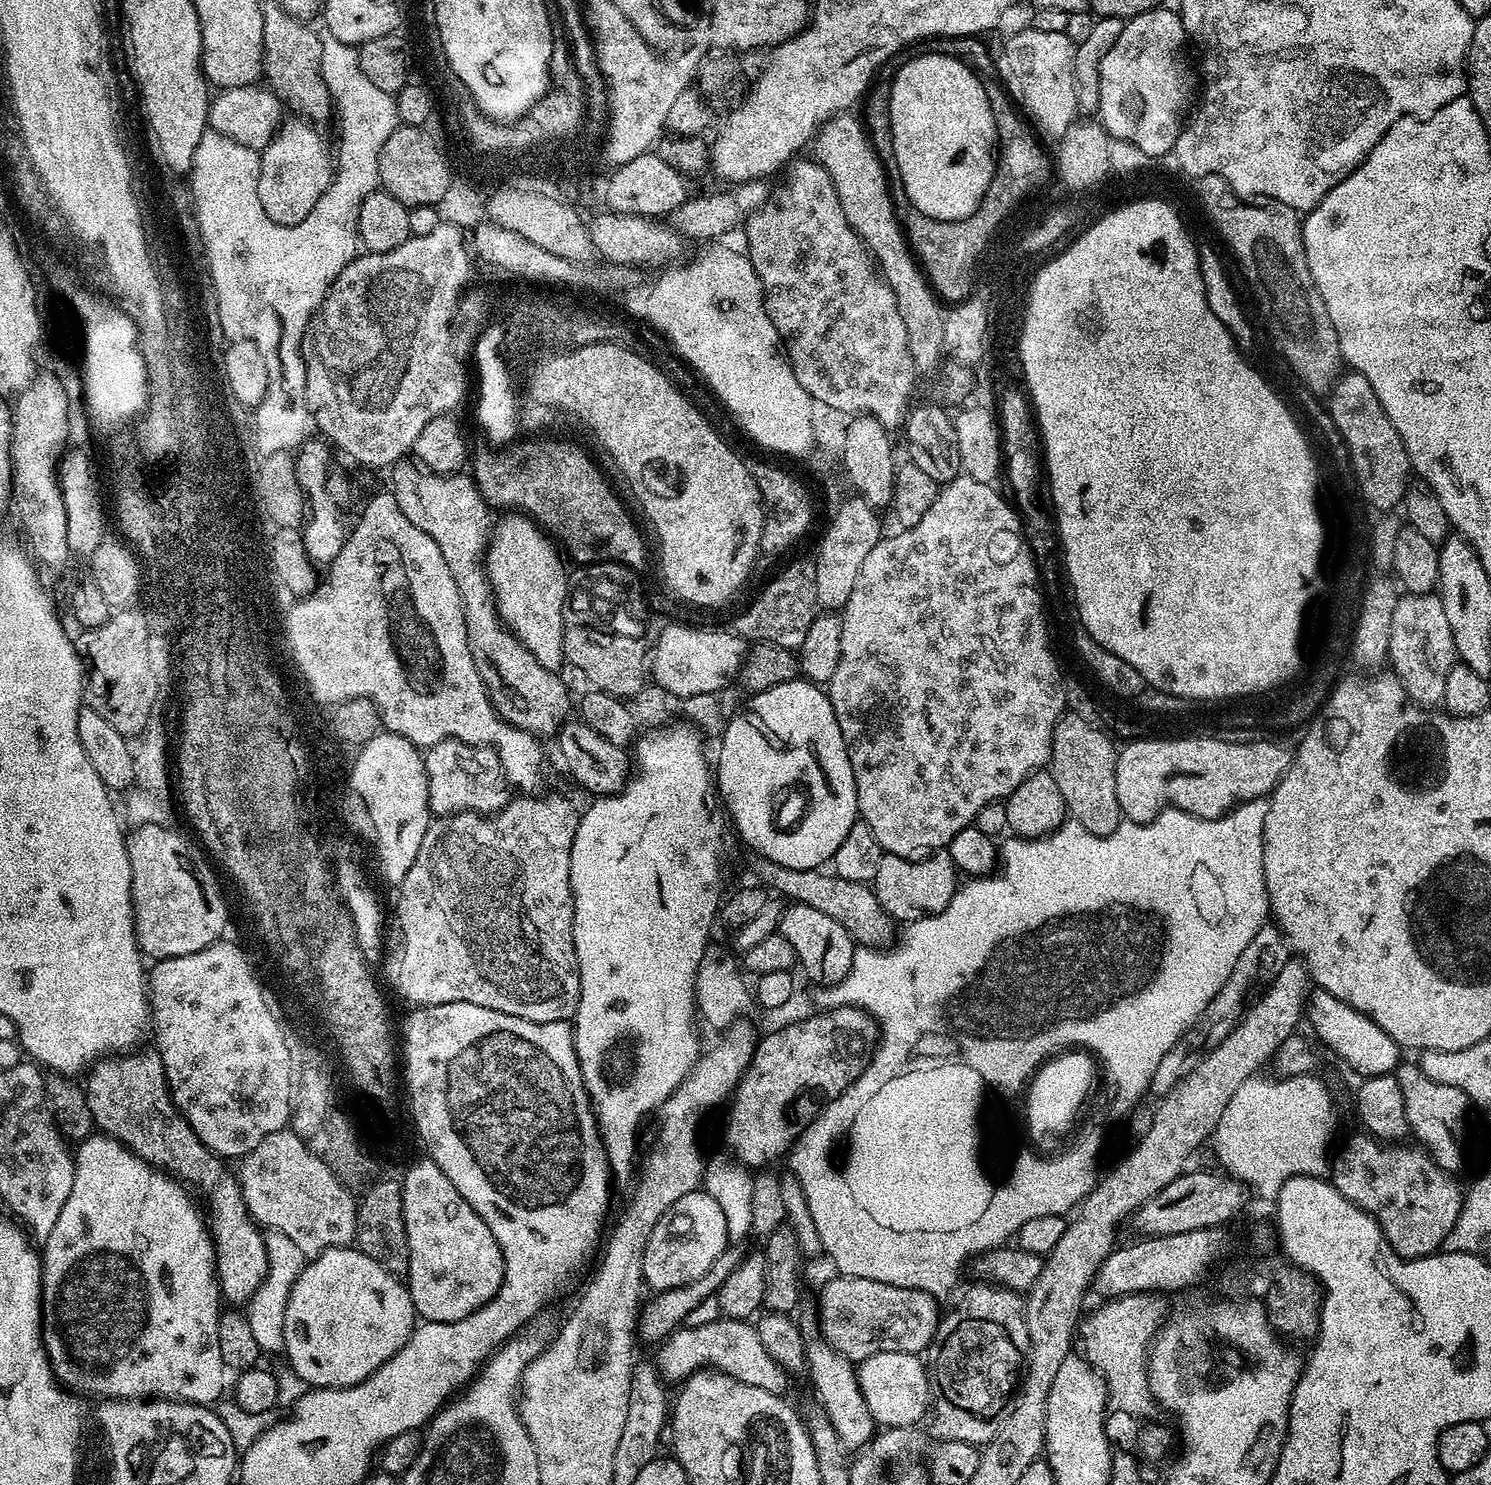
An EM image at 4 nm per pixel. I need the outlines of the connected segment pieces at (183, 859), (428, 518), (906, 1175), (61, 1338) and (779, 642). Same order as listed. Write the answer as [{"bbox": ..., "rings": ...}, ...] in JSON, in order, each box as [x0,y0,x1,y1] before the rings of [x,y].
[{"bbox":[126,822,230,961],"rings":[[[160,822],[140,824],[126,836],[136,943],[141,953],[145,957],[152,956],[153,961],[178,958],[209,948],[223,937],[220,935],[228,924],[228,912],[230,916],[230,904],[213,865],[203,855],[192,860],[187,838],[164,826]]]},{"bbox":[391,458,574,738],"rings":[[[401,458],[391,465],[391,494],[402,514],[406,514],[406,518],[410,518],[418,530],[430,534],[430,538],[438,542],[438,550],[442,550],[442,558],[446,558],[446,566],[450,566],[450,574],[464,603],[466,634],[472,632],[476,652],[480,652],[484,660],[492,660],[492,664],[500,668],[500,676],[504,676],[500,696],[508,696],[508,704],[504,704],[504,708],[508,708],[508,712],[516,712],[516,716],[512,716],[512,725],[537,738],[545,738],[551,732],[552,735],[559,733],[569,719],[568,711],[574,708],[574,700],[568,697],[567,686],[559,680],[556,672],[546,670],[546,666],[536,661],[534,654],[522,646],[517,636],[505,629],[490,603],[490,584],[482,563],[486,541],[490,536],[489,505],[480,496],[471,475],[437,474],[421,470],[415,463],[407,464],[406,461]]]},{"bbox":[790,798,1269,1298],"rings":[[[1261,798],[1258,800],[1245,800],[1237,804],[1232,811],[1225,812],[1224,815],[1216,820],[1203,820],[1201,816],[1192,816],[1190,813],[1182,811],[1181,808],[1165,808],[1150,823],[1134,824],[1122,822],[1118,826],[1118,830],[1114,830],[1114,834],[1109,836],[1095,836],[1090,834],[1090,830],[1086,830],[1080,824],[1065,822],[1061,828],[1051,832],[1049,836],[1040,837],[1038,840],[1008,838],[1012,840],[1005,839],[1003,841],[1005,844],[1002,844],[998,852],[999,859],[1002,861],[1002,867],[999,871],[995,874],[969,879],[967,881],[968,885],[965,888],[963,885],[963,887],[956,891],[950,906],[946,906],[946,910],[921,920],[911,921],[905,927],[908,929],[901,934],[900,941],[898,941],[899,936],[895,941],[895,944],[897,943],[896,948],[889,947],[885,950],[883,947],[857,947],[846,978],[842,978],[842,982],[825,987],[821,991],[824,992],[820,996],[821,1002],[824,1003],[821,1005],[825,1009],[843,1008],[845,1006],[864,1009],[876,1022],[878,1043],[871,1053],[868,1065],[864,1067],[864,1073],[837,1100],[830,1101],[816,1116],[815,1120],[811,1120],[804,1127],[804,1133],[796,1139],[795,1145],[790,1152],[790,1157],[792,1156],[791,1171],[798,1178],[802,1190],[806,1194],[806,1202],[810,1206],[810,1216],[814,1218],[814,1226],[818,1226],[818,1238],[822,1238],[824,1256],[827,1259],[832,1259],[832,1264],[836,1267],[835,1271],[839,1275],[870,1278],[874,1282],[886,1282],[890,1286],[902,1286],[903,1288],[922,1290],[923,1292],[929,1292],[937,1298],[943,1298],[955,1286],[956,1279],[960,1276],[960,1267],[964,1263],[965,1267],[973,1259],[974,1254],[988,1252],[991,1248],[1007,1245],[1011,1241],[1008,1239],[1023,1224],[1028,1224],[1031,1220],[1038,1219],[1039,1216],[1041,1218],[1049,1216],[1063,1217],[1065,1215],[1064,1212],[1070,1211],[1069,1213],[1071,1213],[1083,1201],[1084,1197],[1096,1187],[1098,1183],[1098,1175],[1096,1176],[1098,1174],[1097,1169],[1075,1164],[1071,1158],[1056,1160],[1056,1164],[1040,1164],[1040,1160],[1028,1159],[1028,1156],[1024,1156],[1020,1160],[1015,1160],[1012,1156],[1008,1156],[1008,1152],[1004,1152],[1004,1148],[1000,1148],[1000,1144],[996,1144],[996,1139],[990,1134],[988,1105],[993,1104],[999,1096],[1005,1096],[1011,1088],[1016,1088],[1020,1084],[1021,1078],[1024,1077],[1024,1072],[1028,1072],[1028,1068],[1032,1068],[1032,1063],[1040,1060],[1040,1056],[1044,1056],[1044,1052],[1048,1052],[1048,1048],[1056,1048],[1056,1044],[1068,1044],[1068,1040],[1080,1040],[1081,1043],[1096,1048],[1096,1052],[1100,1052],[1100,1057],[1103,1057],[1103,1061],[1106,1062],[1109,1072],[1112,1072],[1112,1075],[1116,1076],[1116,1080],[1121,1081],[1125,1086],[1131,1086],[1133,1089],[1135,1089],[1134,1087],[1142,1087],[1143,1089],[1150,1084],[1155,1067],[1158,1066],[1162,1056],[1176,1042],[1182,1039],[1184,1033],[1199,1020],[1202,1013],[1206,1010],[1206,1006],[1214,998],[1214,994],[1218,994],[1218,990],[1222,990],[1230,970],[1234,970],[1234,962],[1238,962],[1238,954],[1242,954],[1242,950],[1246,950],[1246,946],[1250,946],[1250,938],[1254,938],[1254,934],[1258,934],[1258,930],[1263,928],[1269,919],[1268,891],[1266,890],[1266,878],[1264,877],[1264,827],[1266,826],[1267,813],[1268,800]]]},{"bbox":[40,1134,226,1406],"rings":[[[91,1134],[79,1141],[78,1148],[74,1154],[76,1161],[76,1177],[74,1178],[74,1190],[70,1190],[70,1198],[66,1198],[66,1206],[62,1206],[62,1214],[58,1214],[58,1222],[54,1222],[54,1230],[50,1230],[48,1239],[42,1244],[42,1275],[40,1278],[40,1306],[42,1309],[42,1335],[44,1338],[44,1350],[47,1352],[53,1365],[60,1364],[84,1364],[88,1372],[88,1388],[92,1392],[104,1392],[100,1394],[111,1394],[116,1398],[159,1398],[161,1400],[183,1400],[186,1404],[203,1404],[205,1406],[215,1405],[215,1400],[224,1392],[224,1375],[226,1369],[222,1362],[222,1346],[218,1346],[218,1322],[222,1311],[222,1293],[220,1291],[220,1280],[216,1277],[216,1245],[212,1243],[212,1237],[202,1212],[192,1205],[188,1197],[189,1189],[183,1183],[177,1182],[163,1170],[157,1170],[143,1160],[141,1156],[135,1156],[128,1147],[118,1143],[113,1136],[103,1134]]]},{"bbox":[730,559,818,650],"rings":[[[815,559],[796,560],[784,568],[760,593],[756,601],[741,616],[730,624],[731,631],[748,642],[772,644],[791,650],[799,649],[818,615],[816,603],[816,562]]]}]

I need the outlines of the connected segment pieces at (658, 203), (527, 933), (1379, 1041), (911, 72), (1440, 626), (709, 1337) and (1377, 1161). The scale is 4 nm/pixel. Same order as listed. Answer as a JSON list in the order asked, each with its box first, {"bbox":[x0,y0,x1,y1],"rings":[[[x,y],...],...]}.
[{"bbox":[602,154,690,218],"rings":[[[645,154],[634,158],[628,164],[619,165],[610,178],[610,186],[603,189],[602,196],[608,199],[613,213],[622,216],[664,218],[690,199],[688,184],[684,180],[687,179],[681,172],[667,164],[659,154]]]},{"bbox":[383,794,580,1022],"rings":[[[520,794],[509,799],[508,803],[499,812],[492,814],[481,814],[478,812],[453,812],[443,822],[433,822],[428,825],[426,838],[422,838],[422,846],[418,850],[418,858],[414,858],[414,866],[406,874],[406,878],[398,885],[400,897],[396,900],[396,924],[400,927],[400,933],[396,936],[396,941],[391,944],[386,952],[386,959],[383,961],[384,976],[388,979],[388,984],[404,1000],[409,1000],[412,1006],[427,1006],[430,1004],[449,1004],[457,1000],[458,1002],[470,1002],[474,1006],[486,1006],[490,1010],[498,1010],[502,1014],[510,1014],[514,1018],[522,1018],[530,1022],[558,1022],[559,1020],[571,1021],[576,1014],[576,1007],[580,1001],[580,971],[576,968],[576,951],[574,950],[574,898],[572,897],[572,883],[570,882],[570,854],[572,853],[572,843],[576,833],[576,822],[578,819],[578,809],[573,806],[571,799],[560,796],[544,796],[545,794]]]},{"bbox":[1306,990,1402,1077],"rings":[[[1323,990],[1311,993],[1310,1003],[1306,1008],[1306,1020],[1312,1023],[1316,1036],[1336,1056],[1341,1056],[1356,1072],[1361,1072],[1361,1077],[1387,1076],[1395,1073],[1401,1063],[1402,1049],[1395,1044],[1371,1018],[1364,1016],[1358,1010],[1354,1010],[1346,1002],[1334,998],[1334,994]]]},{"bbox":[888,52,998,220],"rings":[[[928,52],[924,56],[916,56],[913,60],[908,60],[896,72],[896,77],[892,80],[892,88],[888,92],[888,109],[890,110],[890,130],[892,131],[892,141],[894,142],[894,158],[898,162],[900,171],[900,183],[903,195],[908,196],[908,200],[913,204],[915,211],[932,219],[940,220],[965,220],[979,206],[980,200],[986,194],[991,184],[992,176],[996,170],[996,158],[998,155],[996,144],[996,127],[994,126],[994,114],[992,113],[992,103],[988,100],[988,95],[984,89],[984,81],[967,68],[961,60],[956,60],[952,56],[946,56],[943,52]]]},{"bbox":[1387,592,1458,706],"rings":[[[1413,592],[1399,597],[1392,611],[1390,642],[1387,659],[1392,659],[1391,671],[1400,677],[1408,695],[1421,706],[1432,706],[1443,701],[1446,690],[1446,674],[1450,674],[1458,657],[1454,638],[1450,634],[1450,622],[1446,622],[1446,610],[1442,610],[1439,595]]]},{"bbox":[654,1318,789,1396],"rings":[[[719,1318],[693,1328],[681,1326],[659,1345],[654,1357],[656,1371],[665,1381],[683,1382],[701,1370],[715,1370],[733,1376],[746,1386],[758,1386],[775,1396],[787,1393],[789,1373],[767,1353],[766,1346],[747,1320]]]},{"bbox":[1330,1134,1466,1260],"rings":[[[1363,1134],[1364,1136],[1352,1136],[1340,1148],[1340,1153],[1333,1155],[1330,1160],[1330,1182],[1342,1195],[1350,1202],[1354,1202],[1363,1212],[1369,1212],[1378,1223],[1380,1229],[1384,1232],[1384,1236],[1388,1239],[1388,1244],[1405,1260],[1417,1260],[1420,1256],[1433,1255],[1443,1245],[1446,1234],[1450,1234],[1450,1230],[1456,1225],[1456,1219],[1460,1216],[1461,1210],[1464,1209],[1466,1199],[1465,1193],[1460,1192],[1460,1184],[1456,1181],[1455,1175],[1449,1174],[1424,1150],[1423,1147],[1415,1146],[1416,1148],[1407,1148],[1407,1143],[1404,1142],[1381,1142],[1371,1135]]]}]

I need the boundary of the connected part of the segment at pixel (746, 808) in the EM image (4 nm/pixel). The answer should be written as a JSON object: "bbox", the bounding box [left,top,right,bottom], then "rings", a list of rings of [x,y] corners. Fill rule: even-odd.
{"bbox":[714,678,858,870],"rings":[[[795,678],[766,689],[764,692],[757,692],[750,700],[752,701],[733,720],[731,717],[725,723],[723,733],[718,740],[720,741],[720,765],[715,765],[714,780],[718,785],[719,799],[730,817],[731,823],[732,820],[736,823],[741,838],[753,848],[753,853],[781,864],[782,867],[794,870],[819,869],[831,861],[834,850],[838,850],[838,846],[842,846],[842,838],[846,838],[846,834],[850,834],[850,826],[854,826],[858,822],[854,770],[850,766],[850,758],[846,750],[846,742],[842,738],[842,730],[838,730],[838,718],[834,718],[834,706],[828,701],[828,693],[823,687],[803,678]]]}

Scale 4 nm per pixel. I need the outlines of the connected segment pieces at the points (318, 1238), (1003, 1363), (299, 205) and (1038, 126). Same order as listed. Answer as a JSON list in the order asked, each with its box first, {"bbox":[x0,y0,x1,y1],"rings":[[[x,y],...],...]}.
[{"bbox":[239,1131,357,1258],"rings":[[[293,1131],[262,1138],[239,1164],[240,1189],[252,1219],[265,1229],[286,1234],[306,1258],[318,1257],[328,1248],[349,1247],[355,1241],[357,1197]]]},{"bbox":[926,1307,1030,1408],"rings":[[[955,1307],[943,1319],[946,1321],[946,1334],[942,1336],[940,1342],[931,1343],[936,1348],[936,1356],[926,1356],[930,1382],[938,1382],[938,1386],[934,1390],[942,1390],[942,1392],[946,1390],[946,1394],[954,1402],[968,1406],[968,1408],[980,1408],[980,1406],[988,1404],[990,1400],[994,1400],[996,1396],[1000,1396],[1002,1392],[1006,1394],[1007,1400],[1011,1401],[1026,1367],[1030,1344],[1022,1344],[1022,1338],[1018,1338],[1018,1342],[1016,1342],[1014,1336],[1010,1334],[1010,1330],[1004,1324],[1000,1324],[998,1320],[970,1316],[970,1312],[960,1314]]]},{"bbox":[258,118,334,224],"rings":[[[303,118],[281,123],[276,138],[260,152],[258,174],[258,198],[262,198],[262,210],[275,224],[297,224],[314,210],[314,202],[332,183],[334,160],[328,157],[324,140],[313,125]]]},{"bbox":[995,26,1078,142],"rings":[[[1031,26],[1025,28],[1025,32],[1016,32],[1005,42],[1000,56],[998,52],[998,59],[995,61],[998,79],[1014,101],[1015,107],[1019,108],[1030,121],[1037,137],[1044,142],[1047,140],[1059,142],[1072,124],[1078,120],[1076,79],[1074,78],[1076,49],[1064,32],[1046,34],[1046,30],[1038,30]]]}]

